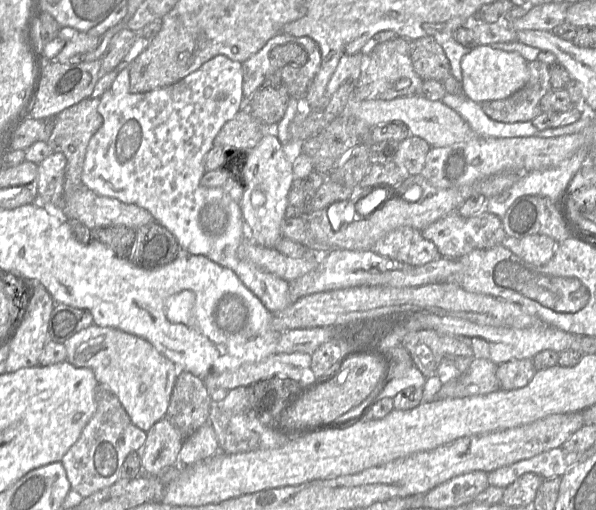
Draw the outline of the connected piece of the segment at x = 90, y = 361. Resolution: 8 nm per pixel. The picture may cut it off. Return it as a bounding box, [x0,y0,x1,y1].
[64,324,179,432]

